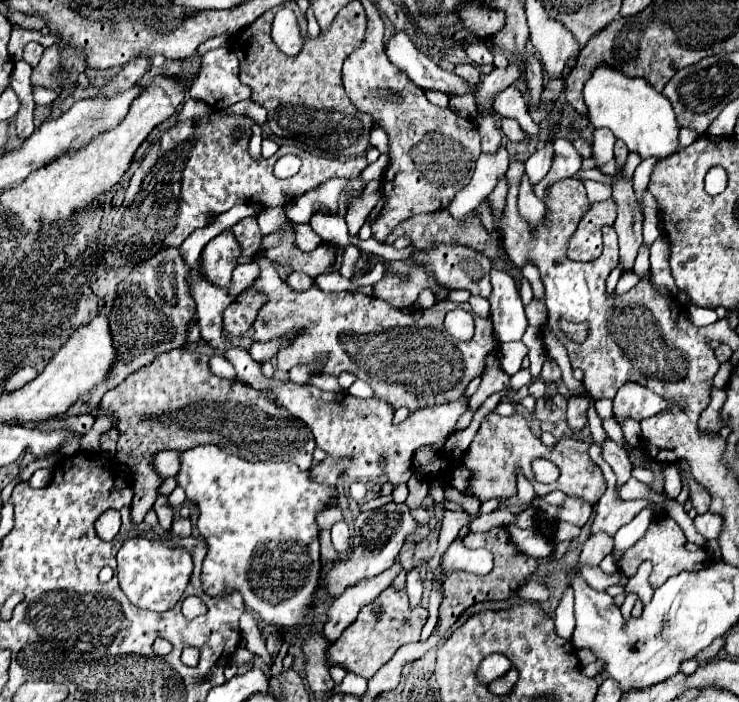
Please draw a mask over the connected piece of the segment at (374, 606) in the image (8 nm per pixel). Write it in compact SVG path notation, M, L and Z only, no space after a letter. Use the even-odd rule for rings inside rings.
M392 586L388 588L388 598L376 598L374 602L366 604L356 622L350 624L344 634L340 636L340 640L336 640L330 648L328 648L328 658L332 666L342 666L348 672L354 672L366 680L370 680L378 668L382 664L386 664L394 652L410 642L418 642L420 640L420 632L424 628L428 620L428 612L426 608L422 608L420 604L416 606L416 612L410 608L408 602L408 594L406 590L394 590Z

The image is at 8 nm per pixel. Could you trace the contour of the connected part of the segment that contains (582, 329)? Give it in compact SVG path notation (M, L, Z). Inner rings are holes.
M560 320L560 330L568 336L572 342L584 342L588 338L588 324L574 324L568 320Z

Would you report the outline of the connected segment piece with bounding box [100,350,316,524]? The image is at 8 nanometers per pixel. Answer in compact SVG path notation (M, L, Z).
M172 350L168 354L160 354L160 358L156 358L148 368L134 372L132 376L128 376L128 380L124 380L124 384L106 392L100 402L100 408L112 410L112 416L116 418L116 428L120 432L116 444L116 458L120 464L130 468L134 478L134 524L142 522L144 514L152 508L154 500L158 498L160 484L164 482L160 474L152 468L152 456L160 450L186 450L202 444L214 444L224 452L240 456L248 462L292 462L300 470L310 470L312 466L312 452L316 448L316 442L308 426L302 420L288 414L286 408L278 406L274 398L270 398L266 392L250 388L250 384L244 384L240 380L226 380L212 374L208 368L208 356L202 352L190 354L184 350Z

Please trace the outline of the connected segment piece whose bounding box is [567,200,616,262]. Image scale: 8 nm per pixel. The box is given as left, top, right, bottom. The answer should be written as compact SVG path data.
M612 200L592 204L567 244L569 259L580 262L596 260L602 252L602 226L612 226L616 220L616 206Z

